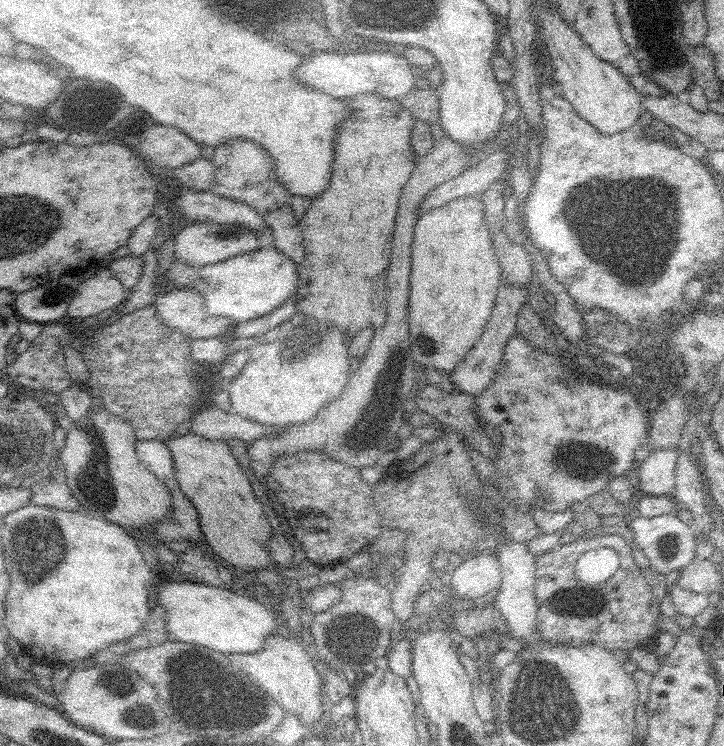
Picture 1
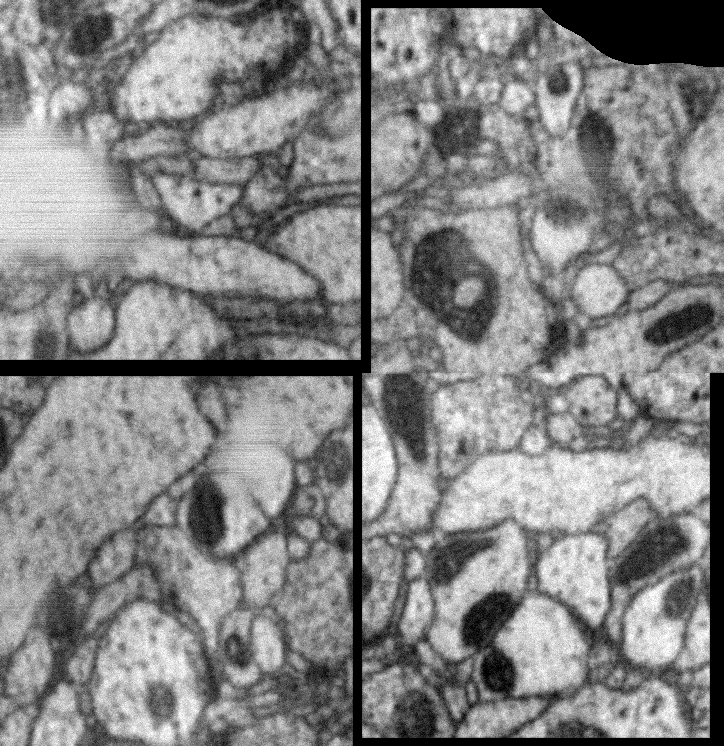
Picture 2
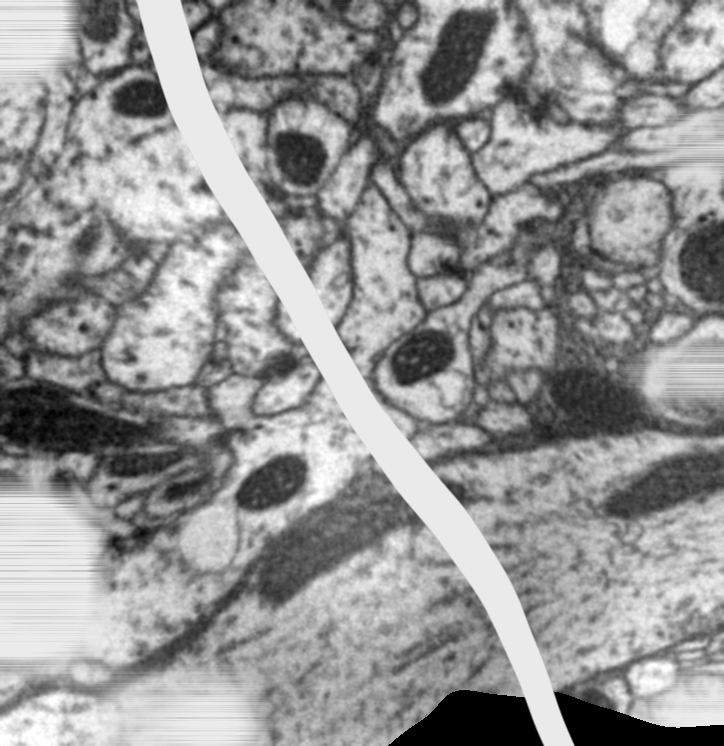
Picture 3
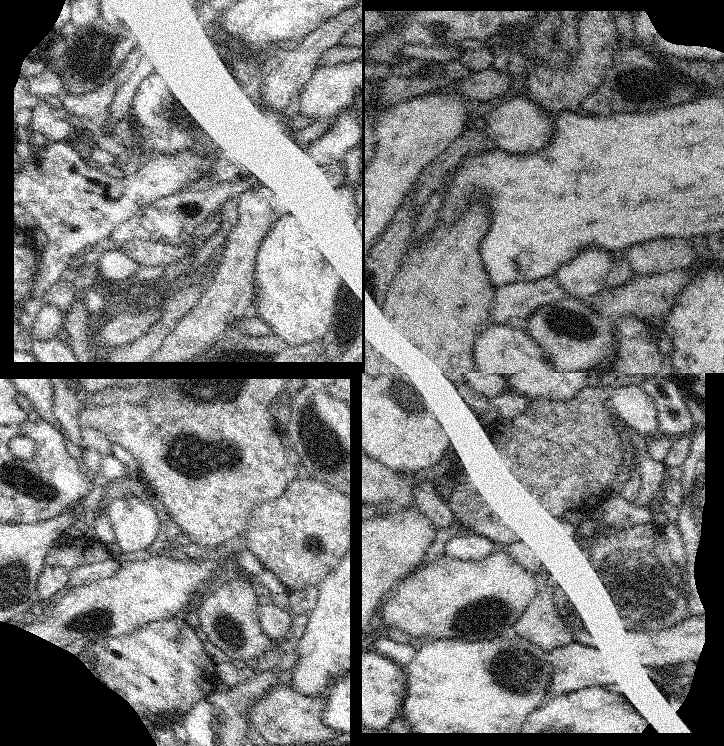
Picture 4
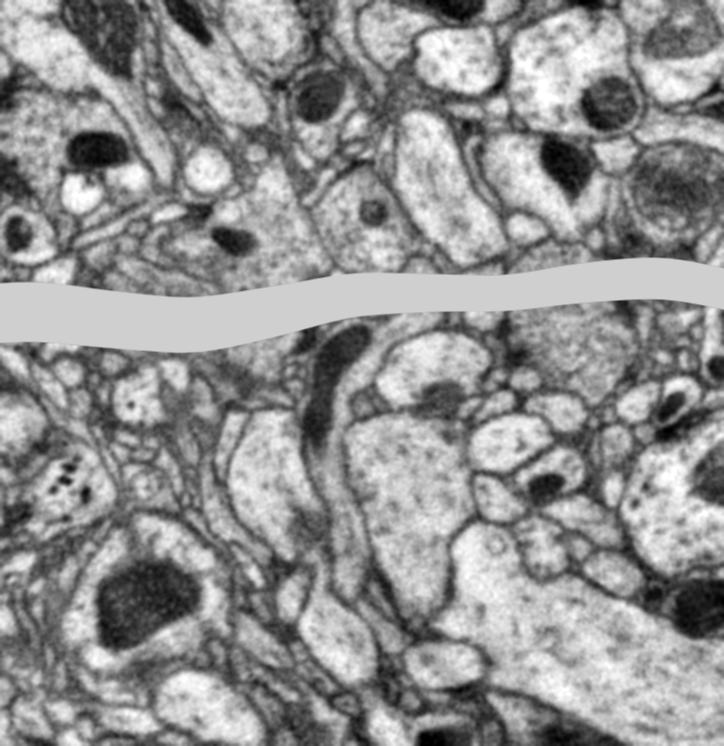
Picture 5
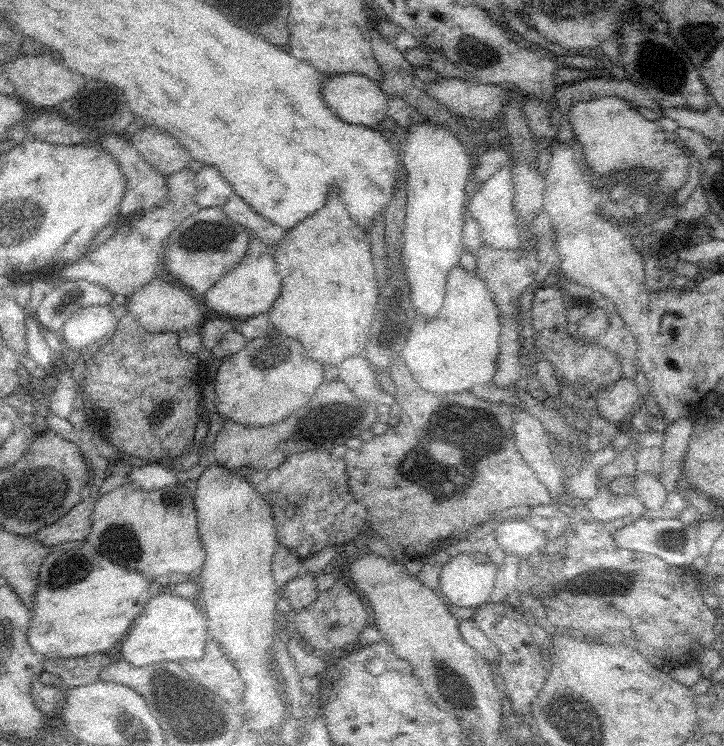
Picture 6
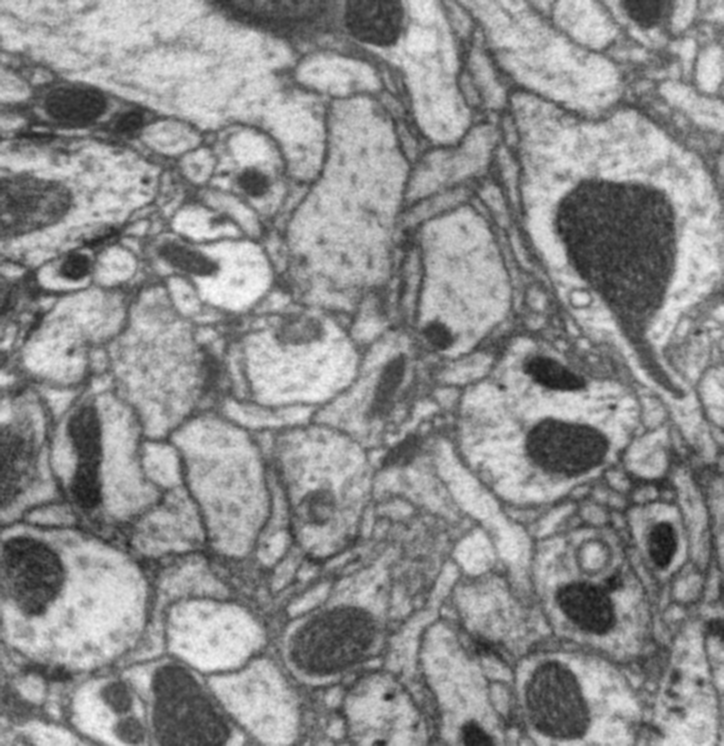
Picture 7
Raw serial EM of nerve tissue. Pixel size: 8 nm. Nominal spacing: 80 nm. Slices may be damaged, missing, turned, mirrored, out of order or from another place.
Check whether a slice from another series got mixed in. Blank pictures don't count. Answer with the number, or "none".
3

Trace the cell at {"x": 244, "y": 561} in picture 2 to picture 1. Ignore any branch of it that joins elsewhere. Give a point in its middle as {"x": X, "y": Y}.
{"x": 181, "y": 309}

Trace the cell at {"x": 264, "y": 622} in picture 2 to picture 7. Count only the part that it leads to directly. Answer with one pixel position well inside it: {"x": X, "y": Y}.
{"x": 115, "y": 264}

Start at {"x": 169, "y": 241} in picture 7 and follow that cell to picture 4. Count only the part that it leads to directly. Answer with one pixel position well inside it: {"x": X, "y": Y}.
{"x": 504, "y": 358}

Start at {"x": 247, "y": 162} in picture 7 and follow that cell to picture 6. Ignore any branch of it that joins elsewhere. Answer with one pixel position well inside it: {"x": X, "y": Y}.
{"x": 211, "y": 191}

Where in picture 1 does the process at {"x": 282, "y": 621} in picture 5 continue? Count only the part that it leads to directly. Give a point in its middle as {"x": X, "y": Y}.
{"x": 474, "y": 182}

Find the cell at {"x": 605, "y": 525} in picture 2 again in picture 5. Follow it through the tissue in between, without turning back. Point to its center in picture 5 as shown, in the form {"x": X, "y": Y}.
{"x": 388, "y": 33}

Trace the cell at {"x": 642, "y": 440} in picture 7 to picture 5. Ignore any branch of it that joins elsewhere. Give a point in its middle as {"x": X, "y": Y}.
{"x": 69, "y": 371}

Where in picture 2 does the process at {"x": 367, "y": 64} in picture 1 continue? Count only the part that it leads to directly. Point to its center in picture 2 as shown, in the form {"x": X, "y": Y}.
{"x": 91, "y": 325}

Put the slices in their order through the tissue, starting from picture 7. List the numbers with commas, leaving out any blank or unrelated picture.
7, 1, 5, 4, 6, 2

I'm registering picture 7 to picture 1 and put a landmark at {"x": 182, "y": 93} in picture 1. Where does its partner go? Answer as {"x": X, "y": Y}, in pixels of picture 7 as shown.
{"x": 187, "y": 88}

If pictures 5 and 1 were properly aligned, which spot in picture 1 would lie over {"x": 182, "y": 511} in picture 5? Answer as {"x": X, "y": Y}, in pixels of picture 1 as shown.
{"x": 562, "y": 288}

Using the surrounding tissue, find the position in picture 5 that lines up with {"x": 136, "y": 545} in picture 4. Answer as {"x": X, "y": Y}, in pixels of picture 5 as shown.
{"x": 217, "y": 139}

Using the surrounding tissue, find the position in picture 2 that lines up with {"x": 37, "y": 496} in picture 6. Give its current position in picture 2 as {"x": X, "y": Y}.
{"x": 415, "y": 714}

